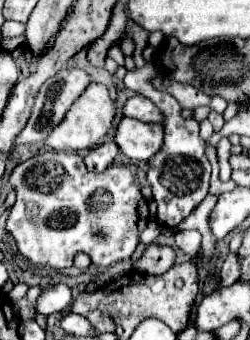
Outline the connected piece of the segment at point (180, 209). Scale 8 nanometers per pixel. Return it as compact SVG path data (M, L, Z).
M146 64L144 68L136 68L136 70L128 70L124 84L126 88L134 90L136 94L148 96L164 114L164 146L160 148L160 152L156 156L150 158L148 162L148 184L152 188L154 200L158 204L158 224L164 228L176 228L208 194L208 186L210 186L210 162L204 156L204 146L206 142L200 140L198 136L198 122L196 120L186 120L182 118L182 108L176 102L174 96L170 96L168 92L160 92L152 86L152 78L158 74L154 64Z

